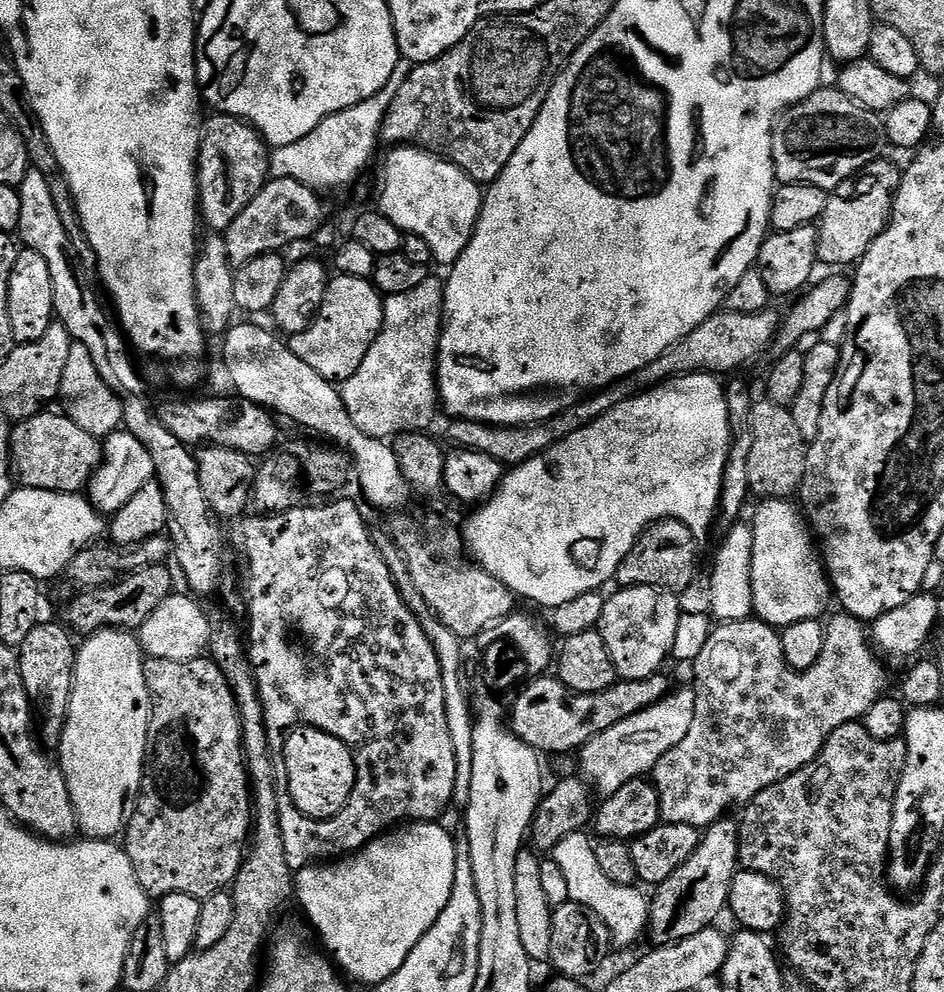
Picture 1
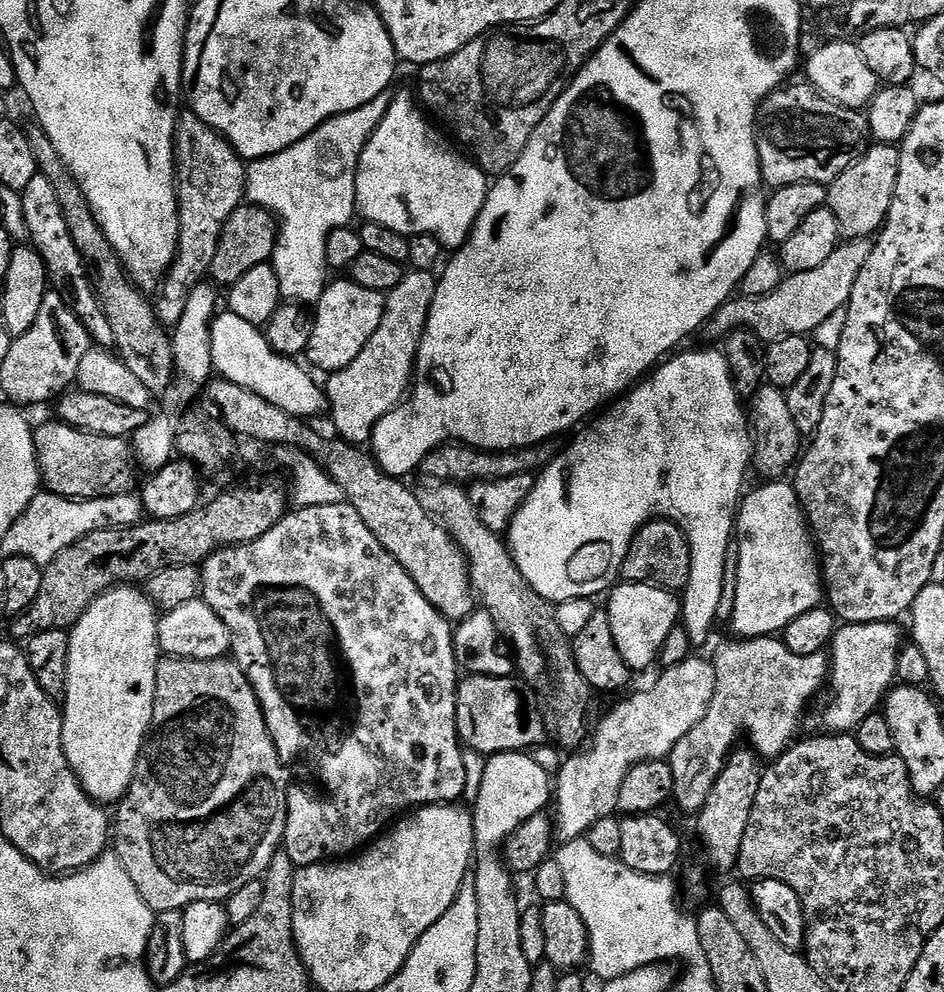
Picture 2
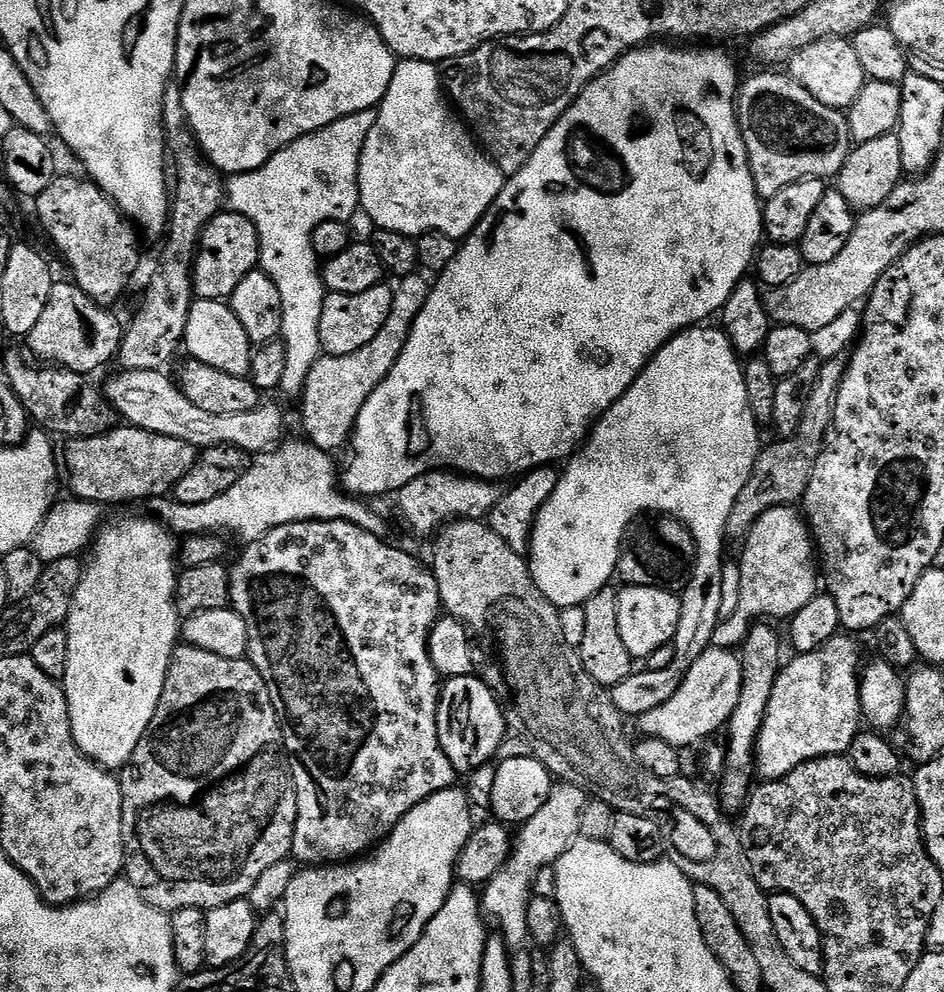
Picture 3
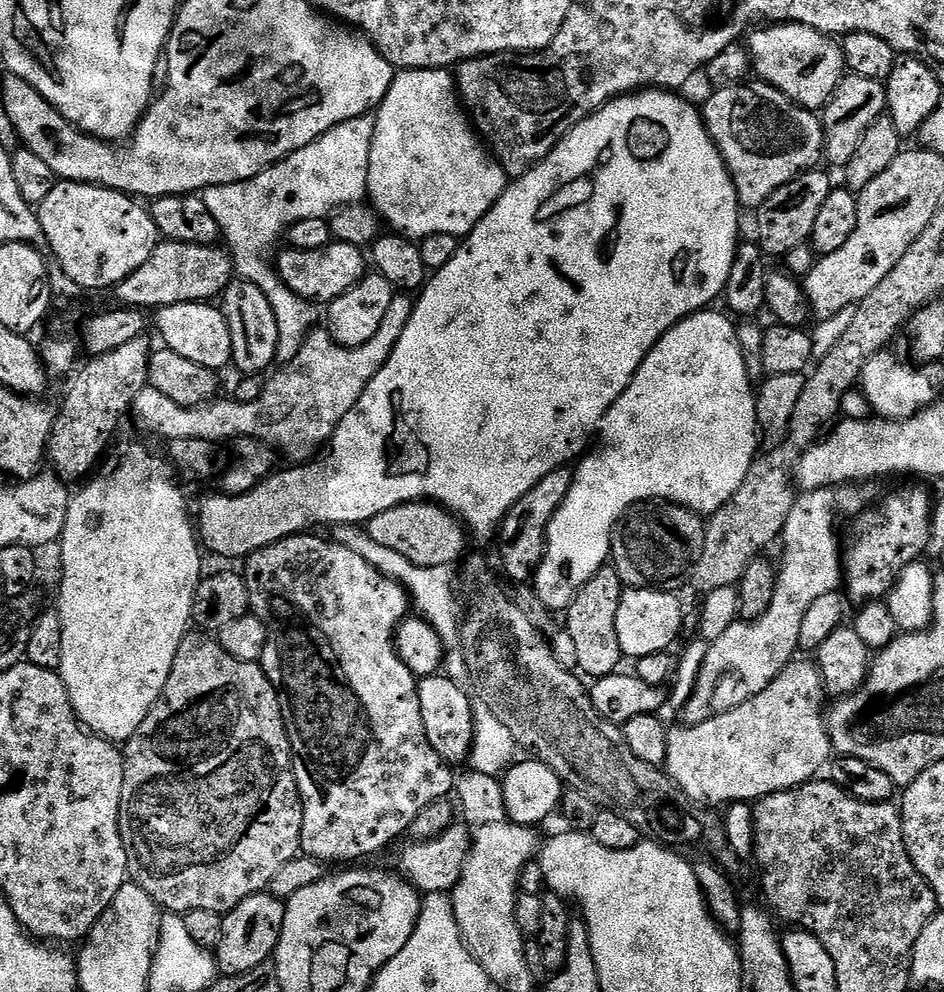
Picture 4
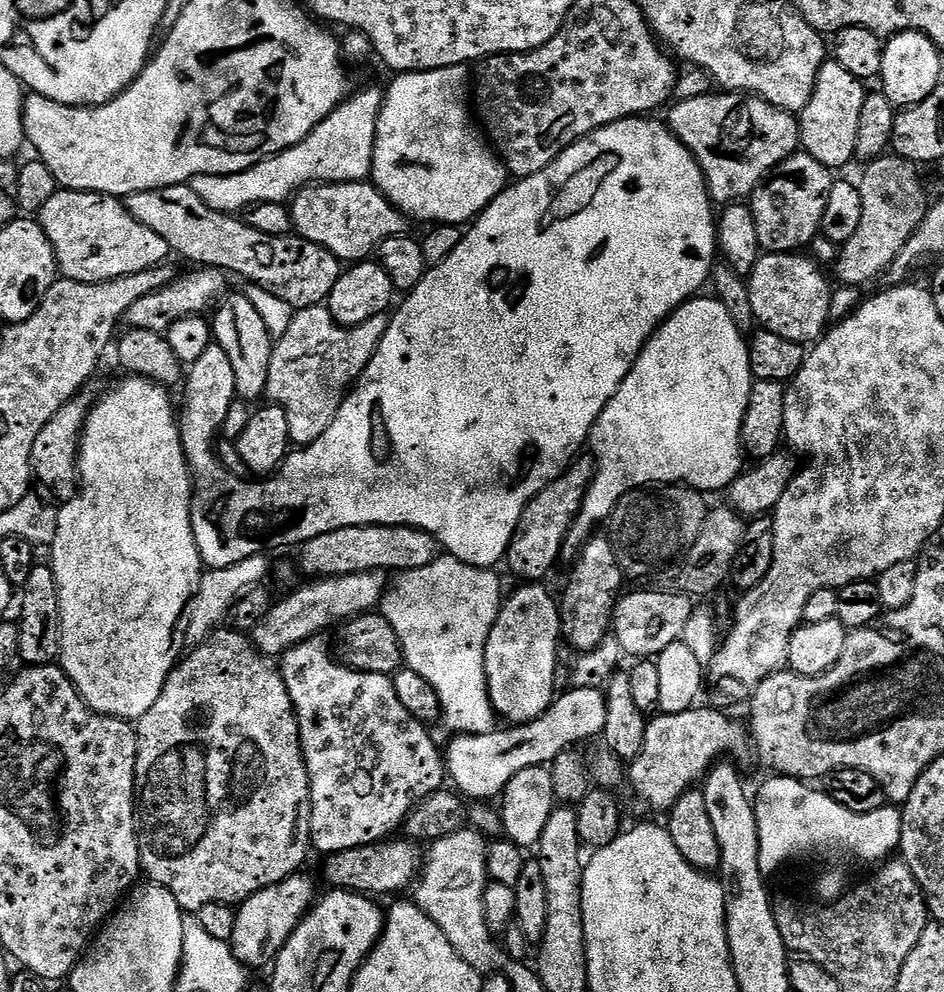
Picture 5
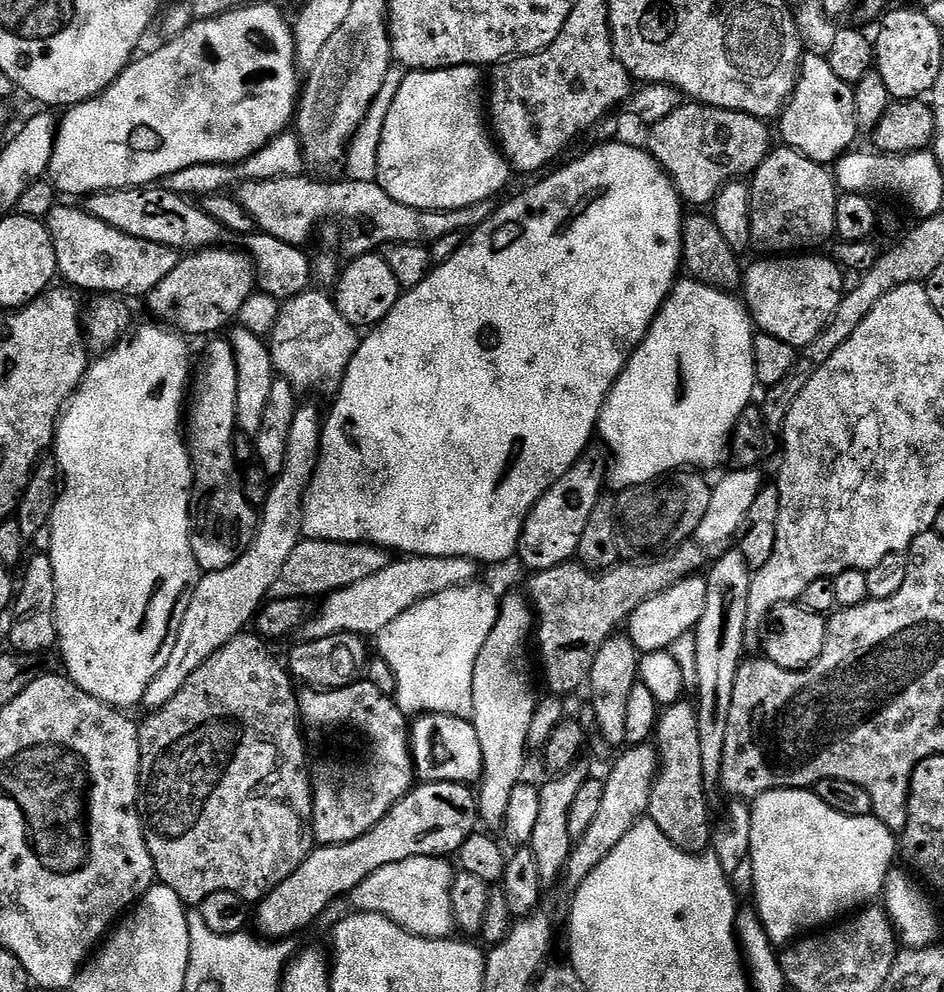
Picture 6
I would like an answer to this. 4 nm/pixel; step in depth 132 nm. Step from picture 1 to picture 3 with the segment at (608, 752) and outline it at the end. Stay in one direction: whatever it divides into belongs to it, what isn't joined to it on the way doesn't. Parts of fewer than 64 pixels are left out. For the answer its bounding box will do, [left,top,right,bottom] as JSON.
[483,647,742,950]

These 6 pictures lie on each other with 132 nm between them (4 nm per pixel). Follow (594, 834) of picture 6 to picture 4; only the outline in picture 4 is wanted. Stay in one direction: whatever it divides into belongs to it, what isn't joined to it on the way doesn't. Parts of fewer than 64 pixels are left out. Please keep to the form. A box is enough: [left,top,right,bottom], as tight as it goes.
[663,658,833,806]

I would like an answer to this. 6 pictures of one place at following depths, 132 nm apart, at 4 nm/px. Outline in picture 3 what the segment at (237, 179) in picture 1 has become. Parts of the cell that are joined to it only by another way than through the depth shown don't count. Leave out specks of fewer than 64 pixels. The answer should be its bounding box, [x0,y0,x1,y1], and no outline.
[118,82,226,370]

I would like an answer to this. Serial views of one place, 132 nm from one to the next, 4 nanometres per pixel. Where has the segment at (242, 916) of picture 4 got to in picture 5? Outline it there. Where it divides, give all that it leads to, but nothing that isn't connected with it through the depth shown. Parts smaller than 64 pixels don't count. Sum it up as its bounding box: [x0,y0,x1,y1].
[230,875,318,969]

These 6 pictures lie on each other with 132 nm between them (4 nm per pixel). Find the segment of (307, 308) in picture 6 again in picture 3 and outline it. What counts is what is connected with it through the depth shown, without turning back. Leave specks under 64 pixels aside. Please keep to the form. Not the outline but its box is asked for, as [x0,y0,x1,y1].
[106,275,430,454]

